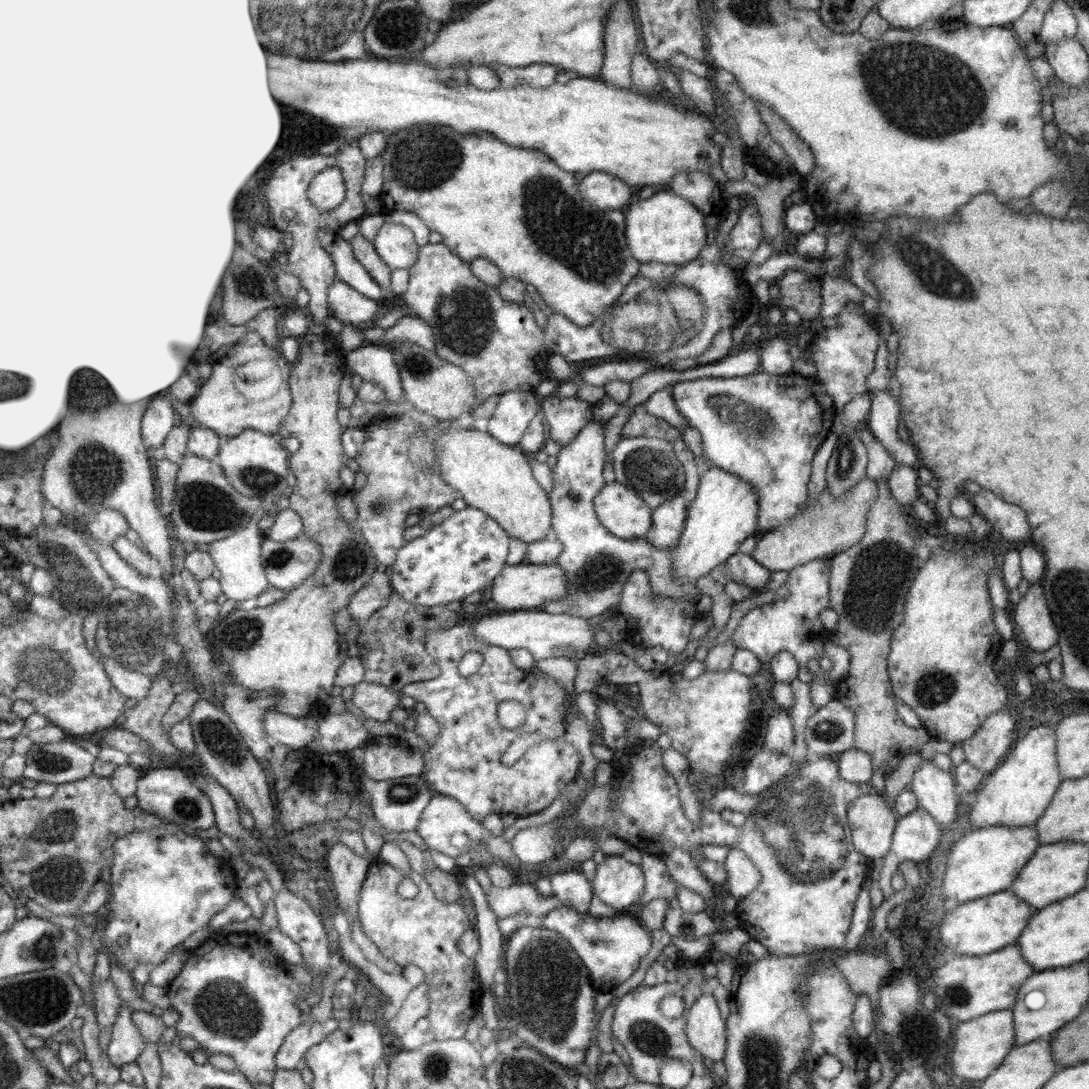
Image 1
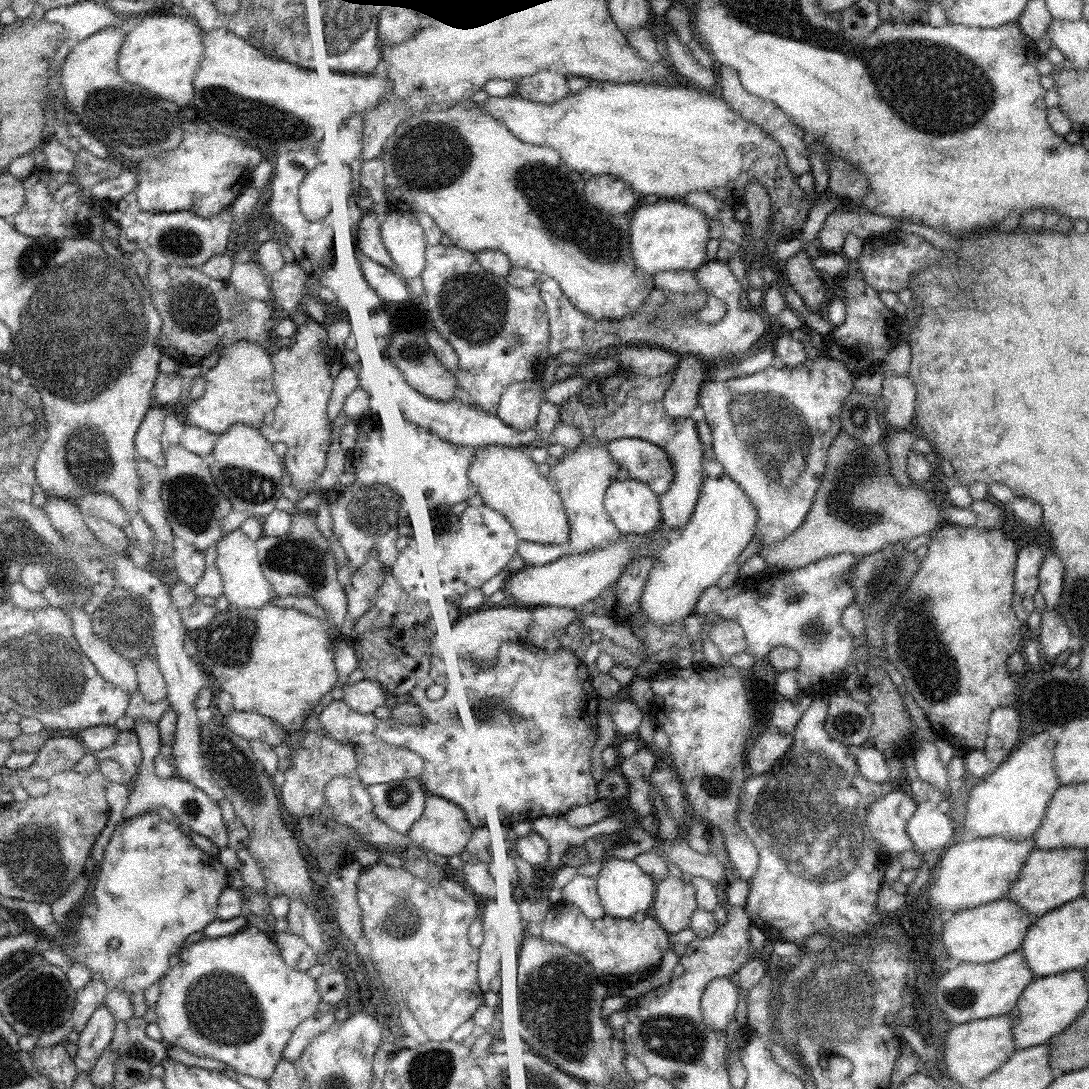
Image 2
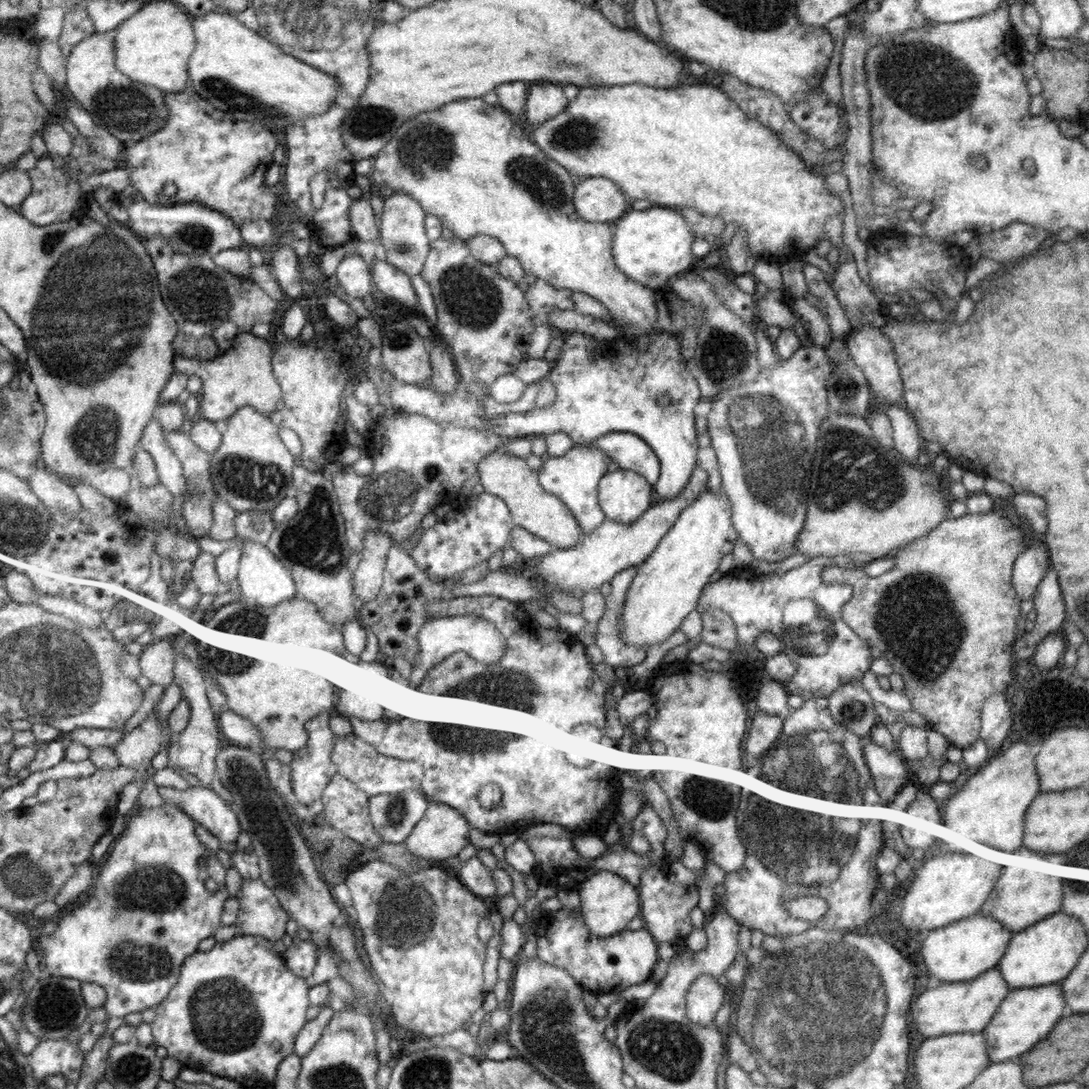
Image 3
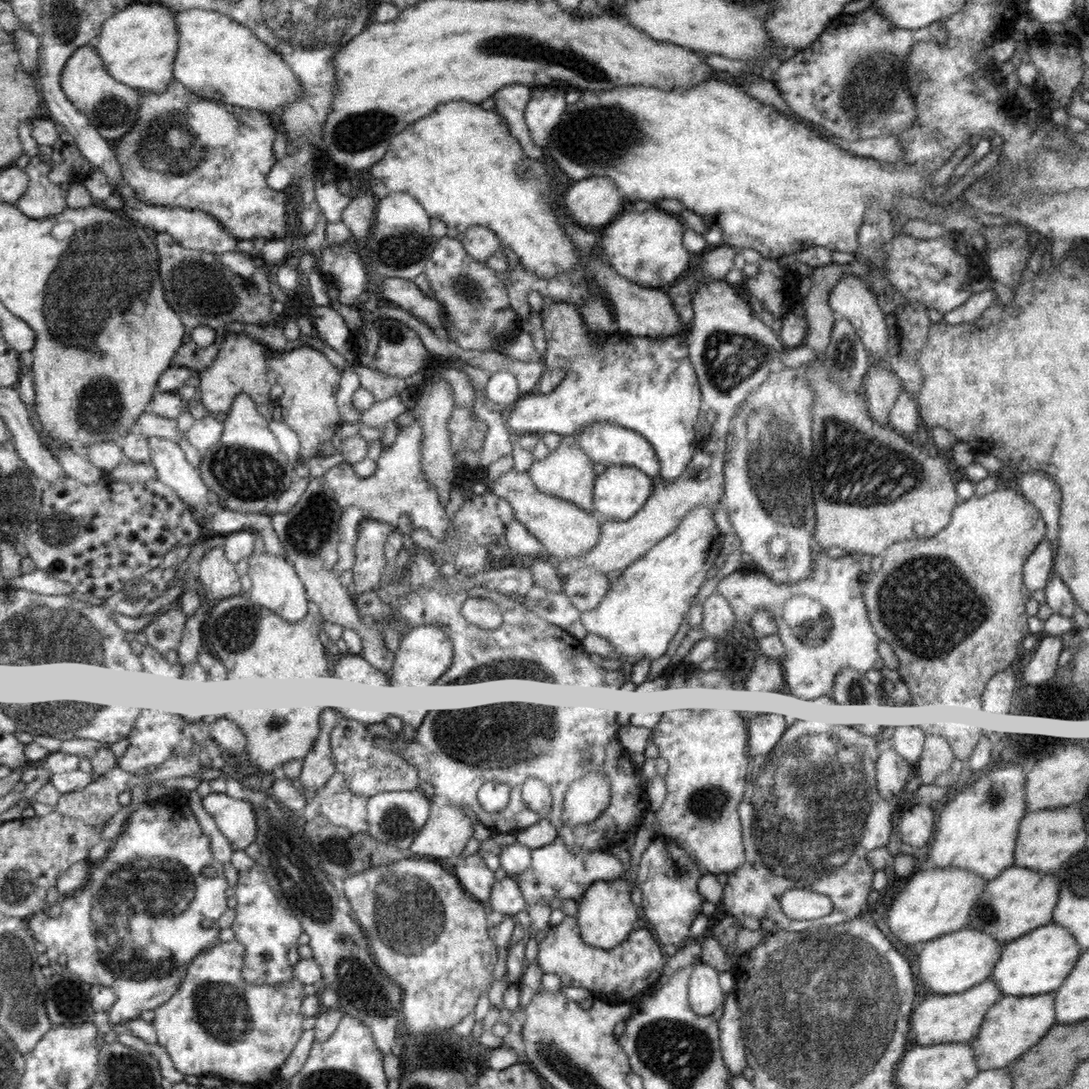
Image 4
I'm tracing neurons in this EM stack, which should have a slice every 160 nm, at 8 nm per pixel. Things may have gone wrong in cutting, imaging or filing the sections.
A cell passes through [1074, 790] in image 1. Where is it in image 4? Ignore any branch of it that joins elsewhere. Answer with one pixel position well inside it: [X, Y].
[1044, 840]

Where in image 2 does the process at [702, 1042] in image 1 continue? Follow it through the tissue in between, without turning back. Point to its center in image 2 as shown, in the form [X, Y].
[718, 1004]

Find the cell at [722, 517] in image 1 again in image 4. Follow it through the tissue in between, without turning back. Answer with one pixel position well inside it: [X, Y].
[643, 609]

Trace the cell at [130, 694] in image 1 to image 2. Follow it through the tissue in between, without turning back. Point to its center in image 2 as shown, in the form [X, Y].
[117, 669]

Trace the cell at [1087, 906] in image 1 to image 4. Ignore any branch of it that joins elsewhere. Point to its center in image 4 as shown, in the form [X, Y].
[1036, 964]

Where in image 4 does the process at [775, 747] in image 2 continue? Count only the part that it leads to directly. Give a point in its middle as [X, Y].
[763, 732]

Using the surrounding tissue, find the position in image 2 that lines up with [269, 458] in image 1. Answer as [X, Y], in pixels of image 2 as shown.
[262, 459]

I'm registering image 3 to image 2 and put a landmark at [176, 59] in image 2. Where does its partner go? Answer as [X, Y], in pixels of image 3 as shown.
[183, 49]

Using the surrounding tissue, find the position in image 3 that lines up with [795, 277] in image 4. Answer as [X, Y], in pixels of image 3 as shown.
[796, 283]

